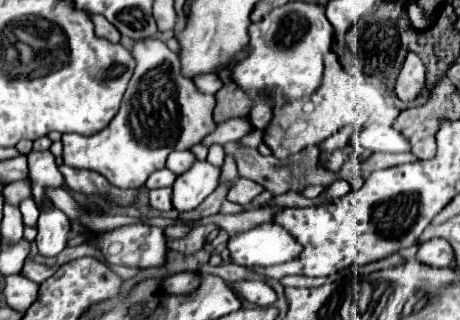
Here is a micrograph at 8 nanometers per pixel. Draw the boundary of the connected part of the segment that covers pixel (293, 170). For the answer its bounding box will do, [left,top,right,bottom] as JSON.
[224,141,322,195]

